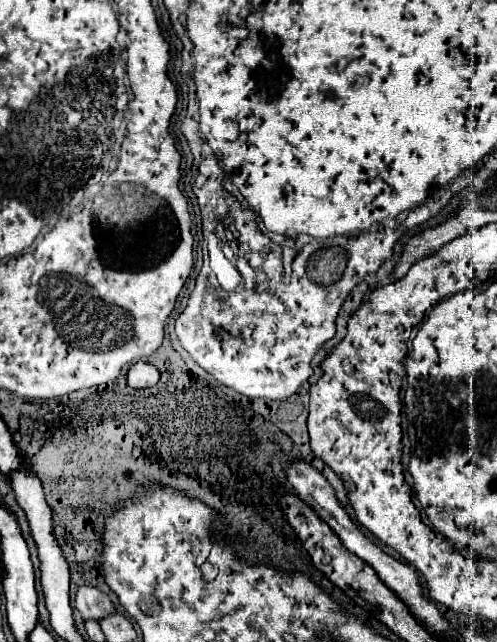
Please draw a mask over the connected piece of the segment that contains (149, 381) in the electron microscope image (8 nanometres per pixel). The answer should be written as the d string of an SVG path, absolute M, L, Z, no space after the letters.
M136 362L128 370L128 386L130 388L148 388L160 380L160 372L156 366L148 362Z

